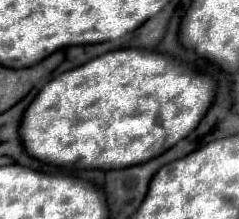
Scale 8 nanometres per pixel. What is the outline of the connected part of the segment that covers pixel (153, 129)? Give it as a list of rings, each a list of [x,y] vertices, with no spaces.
[[[143,49],[109,51],[45,83],[21,117],[19,139],[27,155],[53,167],[111,171],[141,165],[171,149],[199,125],[211,107],[213,89],[211,77],[161,53]]]

